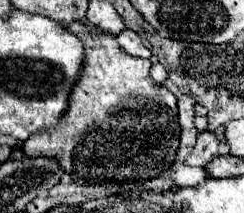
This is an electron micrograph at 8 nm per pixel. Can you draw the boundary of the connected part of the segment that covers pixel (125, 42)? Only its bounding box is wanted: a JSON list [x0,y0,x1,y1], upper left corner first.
[117,29,151,57]

